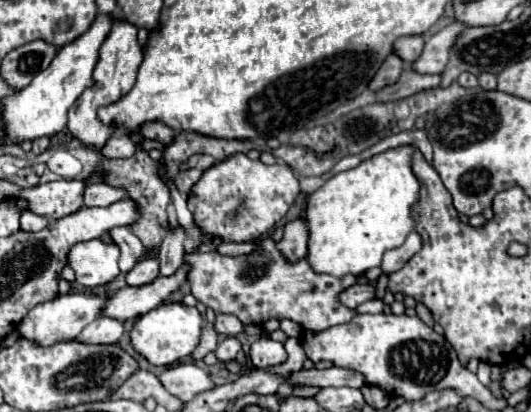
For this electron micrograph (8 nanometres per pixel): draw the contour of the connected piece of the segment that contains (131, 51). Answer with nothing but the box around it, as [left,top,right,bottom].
[67,19,143,149]

